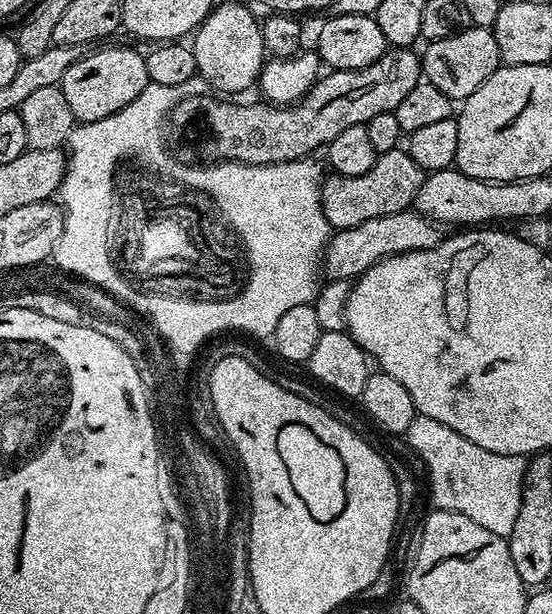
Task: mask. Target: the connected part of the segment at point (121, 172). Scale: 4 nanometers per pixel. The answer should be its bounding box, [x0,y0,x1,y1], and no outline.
[54,79,330,349]

